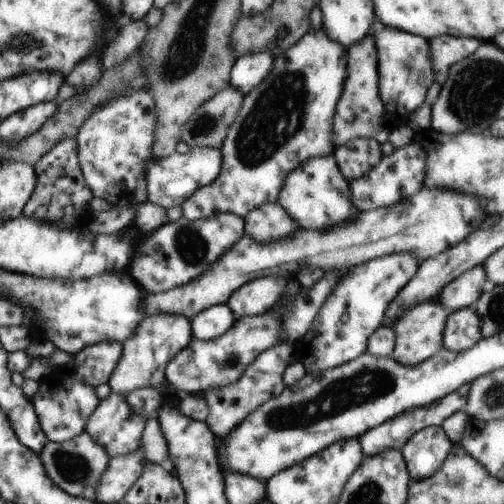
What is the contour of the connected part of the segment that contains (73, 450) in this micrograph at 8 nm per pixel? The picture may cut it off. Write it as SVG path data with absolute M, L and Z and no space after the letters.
M85 430L82 435L61 443L48 442L39 453L46 468L47 475L62 490L75 497L82 497L98 502L96 488L102 480L103 472L110 466L110 454Z

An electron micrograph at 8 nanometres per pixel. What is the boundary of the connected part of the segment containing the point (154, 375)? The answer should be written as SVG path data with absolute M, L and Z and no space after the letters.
M158 313L142 318L134 336L123 342L122 359L107 382L112 392L125 396L141 388L166 389L165 380L168 363L194 338L192 320L182 315Z

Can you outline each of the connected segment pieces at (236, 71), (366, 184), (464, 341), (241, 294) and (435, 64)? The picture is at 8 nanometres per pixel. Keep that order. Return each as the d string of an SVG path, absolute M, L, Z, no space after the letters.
M247 54L235 60L231 68L229 84L243 92L244 96L254 91L254 88L268 76L272 70L270 54Z
M411 141L404 148L395 148L390 155L384 155L382 160L359 179L349 181L349 198L358 210L374 210L374 208L388 208L398 204L400 200L412 196L423 187L425 170L427 169L427 152L424 147Z
M464 307L449 313L443 332L444 348L464 352L482 340L480 317L473 307Z
M262 277L260 280L254 280L252 284L246 284L244 288L240 287L227 300L227 305L234 314L234 318L258 316L268 312L278 302L284 288L286 288L284 278L276 280L274 277Z
M440 36L430 40L430 56L432 56L432 70L436 83L443 85L448 76L448 69L458 60L470 56L478 46L480 40L474 38L454 38L454 36Z

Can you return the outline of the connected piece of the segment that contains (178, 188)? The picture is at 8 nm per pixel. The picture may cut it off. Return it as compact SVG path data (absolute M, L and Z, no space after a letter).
M197 147L188 153L178 153L150 162L146 170L147 197L150 202L169 209L181 204L199 188L216 182L222 166L220 149Z

